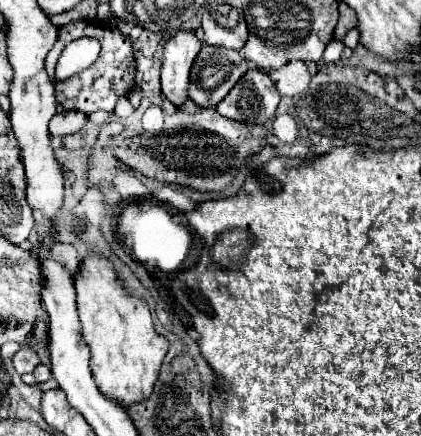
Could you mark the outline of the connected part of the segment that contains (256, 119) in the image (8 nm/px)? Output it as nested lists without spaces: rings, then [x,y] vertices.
[[[253,68],[217,104],[217,112],[237,122],[265,124],[275,116],[277,104],[279,92],[275,84],[265,72],[257,72],[257,68]]]

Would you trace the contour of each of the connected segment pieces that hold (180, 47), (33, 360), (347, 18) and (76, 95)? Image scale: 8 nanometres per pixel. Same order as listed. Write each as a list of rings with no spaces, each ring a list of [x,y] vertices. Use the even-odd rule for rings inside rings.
[[[179,30],[171,38],[167,38],[163,46],[161,88],[163,88],[163,94],[175,106],[187,100],[189,72],[199,50],[201,50],[201,42],[193,30]]]
[[[31,346],[21,348],[21,350],[13,356],[13,366],[15,366],[15,370],[17,370],[19,374],[33,372],[37,364],[39,364],[39,356],[37,356],[37,352],[35,352]]]
[[[339,2],[339,22],[335,26],[335,38],[343,40],[345,34],[347,34],[347,30],[351,30],[355,26],[357,26],[355,12],[351,12],[351,8],[345,2]]]
[[[71,22],[71,24],[65,24],[65,26],[59,28],[59,38],[57,38],[53,50],[47,54],[45,70],[47,70],[53,86],[55,86],[57,102],[65,110],[81,110],[85,114],[91,114],[91,112],[97,112],[97,110],[113,112],[117,98],[125,96],[129,92],[129,88],[135,84],[135,56],[133,56],[131,42],[121,32],[115,32],[115,30],[101,26],[101,24],[91,24],[91,22]],[[83,36],[99,40],[101,51],[97,60],[82,73],[67,78],[67,80],[57,80],[55,78],[55,67],[61,50],[71,40],[77,40],[77,38],[83,38]]]

